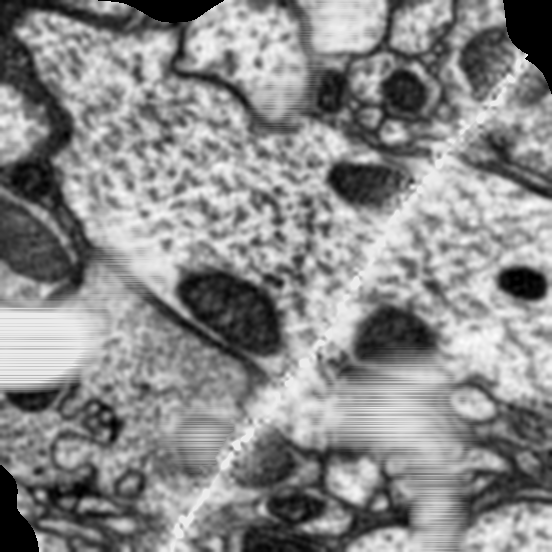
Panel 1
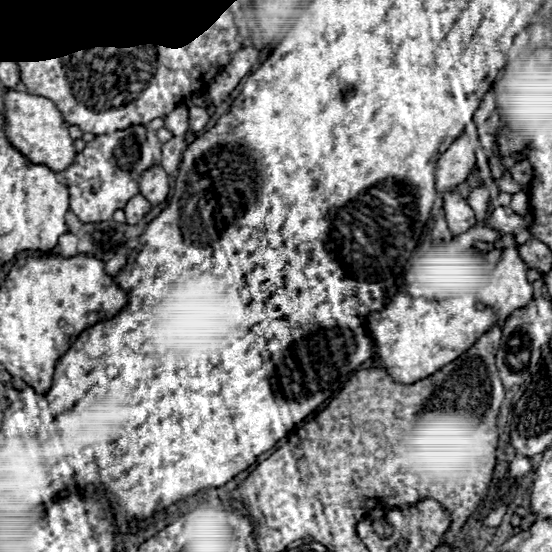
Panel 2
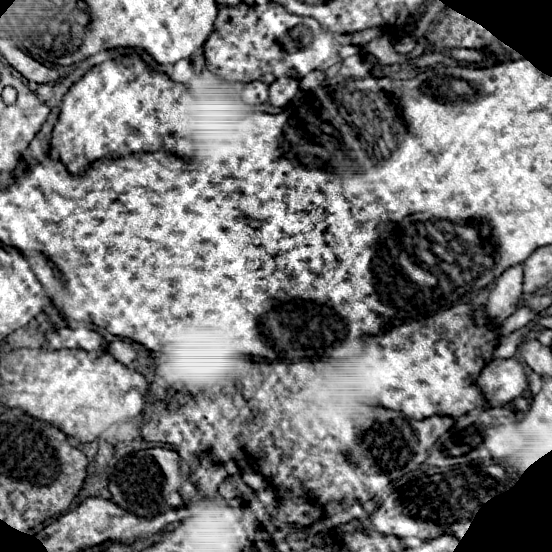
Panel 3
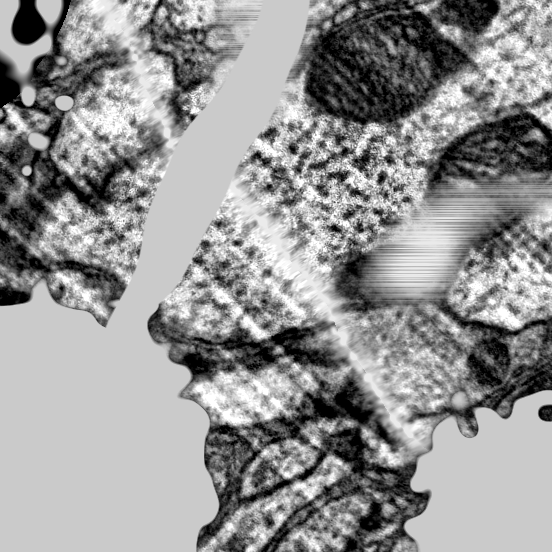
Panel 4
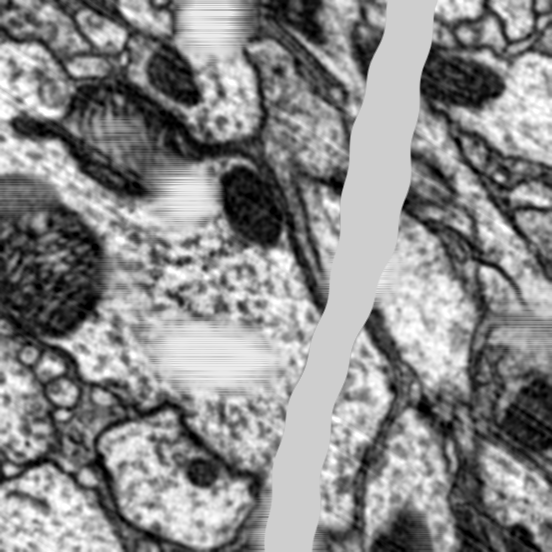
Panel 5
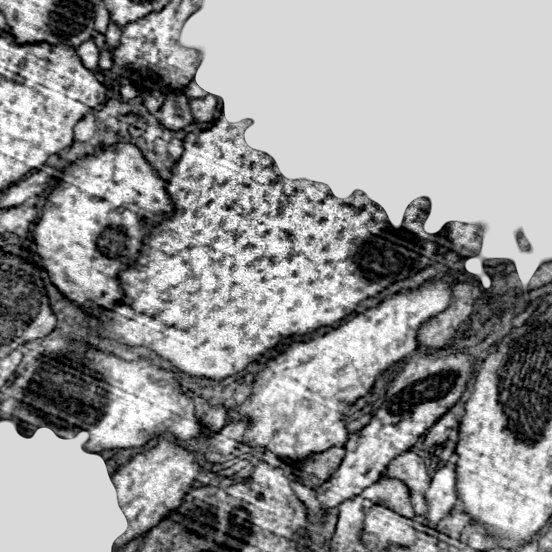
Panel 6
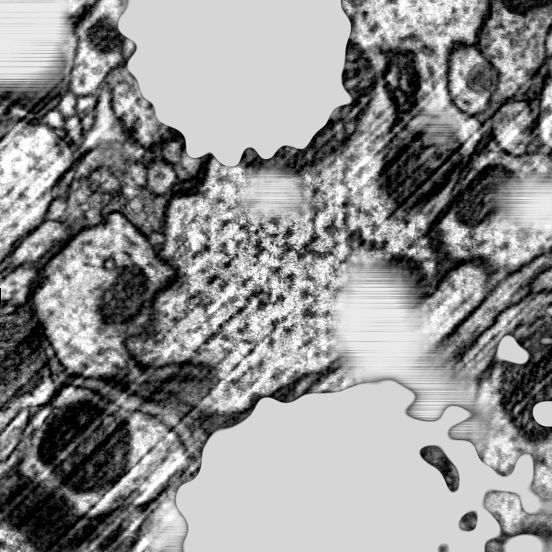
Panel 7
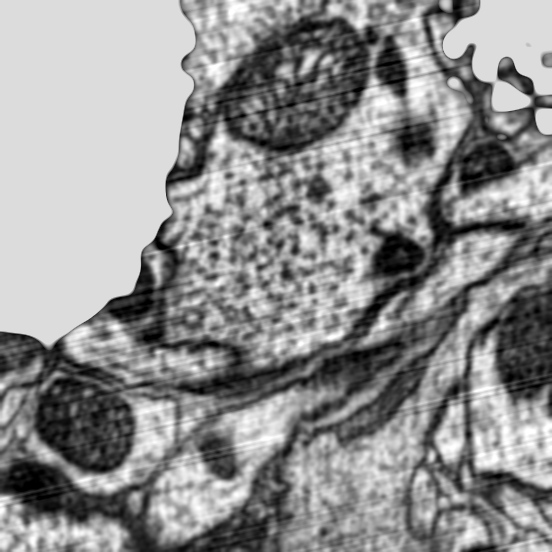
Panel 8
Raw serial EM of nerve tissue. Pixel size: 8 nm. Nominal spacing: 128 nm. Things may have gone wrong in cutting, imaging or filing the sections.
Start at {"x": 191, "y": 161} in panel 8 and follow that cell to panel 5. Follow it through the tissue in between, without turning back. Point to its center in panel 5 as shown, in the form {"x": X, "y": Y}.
{"x": 51, "y": 365}

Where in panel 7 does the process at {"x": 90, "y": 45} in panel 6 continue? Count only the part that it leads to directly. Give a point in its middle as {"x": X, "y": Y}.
{"x": 54, "y": 119}

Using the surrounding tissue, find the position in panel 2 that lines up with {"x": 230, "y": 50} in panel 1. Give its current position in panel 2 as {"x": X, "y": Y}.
{"x": 39, "y": 326}

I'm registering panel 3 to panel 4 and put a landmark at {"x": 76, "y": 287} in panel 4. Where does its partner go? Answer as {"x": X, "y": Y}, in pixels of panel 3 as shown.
{"x": 36, "y": 271}

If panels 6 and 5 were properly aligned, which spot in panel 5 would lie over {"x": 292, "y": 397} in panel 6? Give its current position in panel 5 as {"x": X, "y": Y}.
{"x": 421, "y": 310}

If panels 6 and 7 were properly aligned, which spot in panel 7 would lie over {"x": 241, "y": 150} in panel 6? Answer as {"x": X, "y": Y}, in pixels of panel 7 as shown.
{"x": 223, "y": 201}

